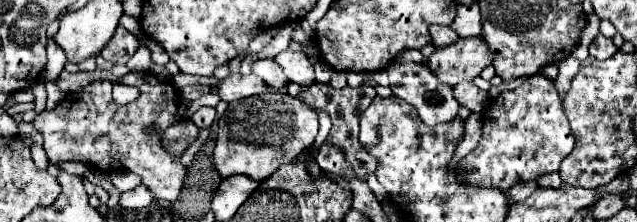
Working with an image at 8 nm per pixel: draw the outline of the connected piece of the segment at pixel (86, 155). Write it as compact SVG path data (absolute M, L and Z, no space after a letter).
M130 71L128 75L120 77L118 83L136 87L140 97L128 105L118 105L112 99L112 81L96 81L90 85L90 93L76 93L68 95L56 109L44 109L36 119L34 127L44 135L44 151L50 163L64 163L64 161L82 161L90 163L100 171L112 169L130 169L132 173L142 177L142 183L154 191L156 199L176 201L182 189L186 167L180 161L180 155L174 155L162 143L162 133L182 123L184 119L178 113L180 95L170 81L160 81L150 71Z

